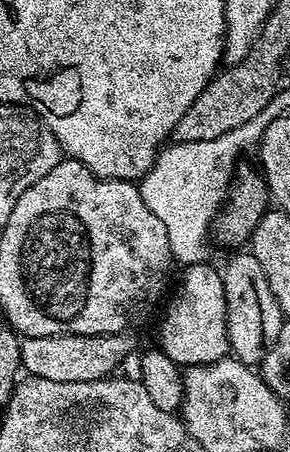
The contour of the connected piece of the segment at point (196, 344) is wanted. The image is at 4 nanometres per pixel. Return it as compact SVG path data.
M207 261L185 265L180 284L165 305L166 312L160 324L159 347L179 366L190 367L213 363L227 357L226 303L221 271Z

